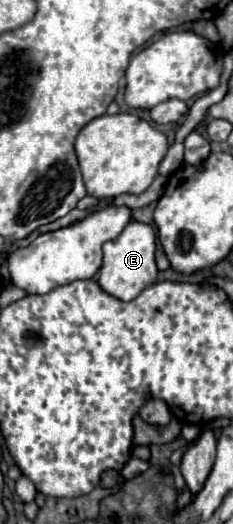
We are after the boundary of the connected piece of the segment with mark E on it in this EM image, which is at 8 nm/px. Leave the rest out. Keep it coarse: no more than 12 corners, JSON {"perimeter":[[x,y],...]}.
{"perimeter":[[130,221],[102,245],[98,285],[132,301],[156,281],[156,235]]}

